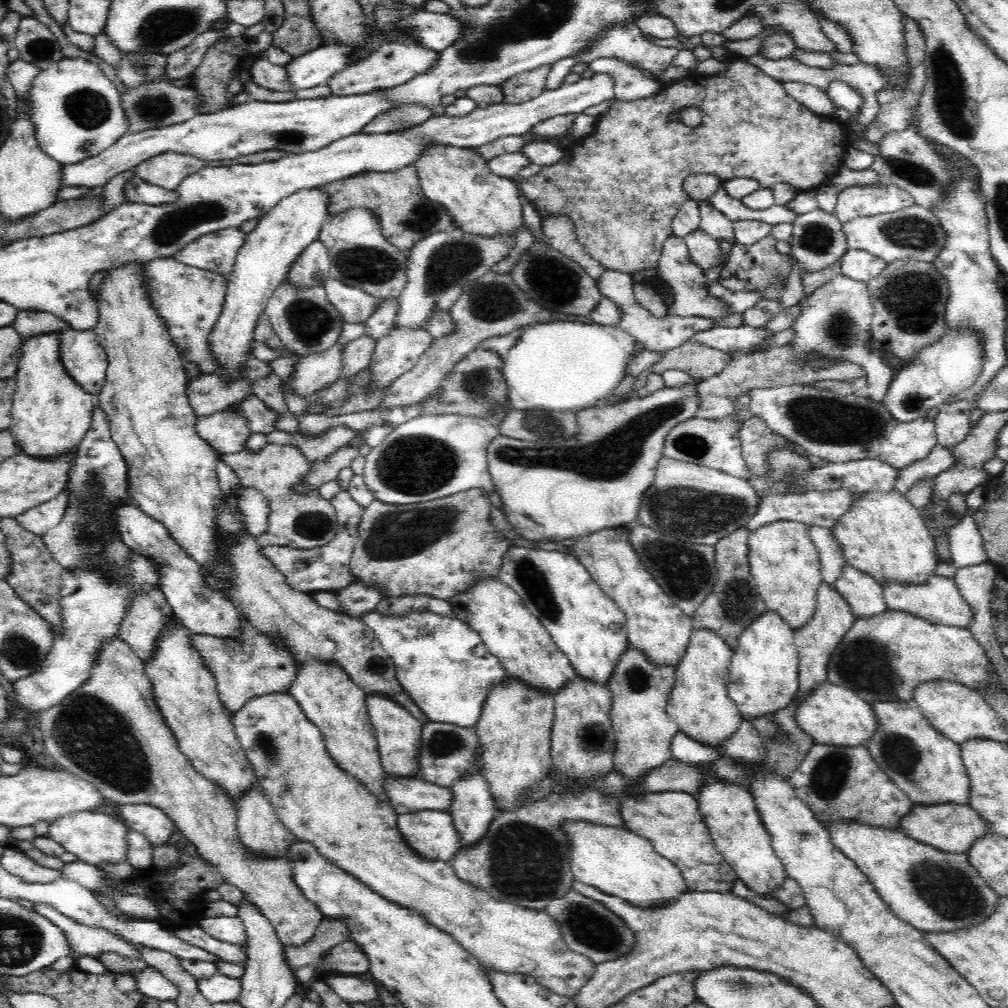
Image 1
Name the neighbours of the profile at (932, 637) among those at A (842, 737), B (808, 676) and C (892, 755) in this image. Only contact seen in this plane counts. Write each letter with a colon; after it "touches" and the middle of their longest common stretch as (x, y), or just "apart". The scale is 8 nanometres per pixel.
A: touches (848, 688)
B: touches (835, 648)
C: touches (889, 699)

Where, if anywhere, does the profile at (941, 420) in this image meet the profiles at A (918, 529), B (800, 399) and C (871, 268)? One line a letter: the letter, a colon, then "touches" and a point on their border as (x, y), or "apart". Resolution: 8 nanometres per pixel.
A: apart
B: touches (935, 430)
C: apart

